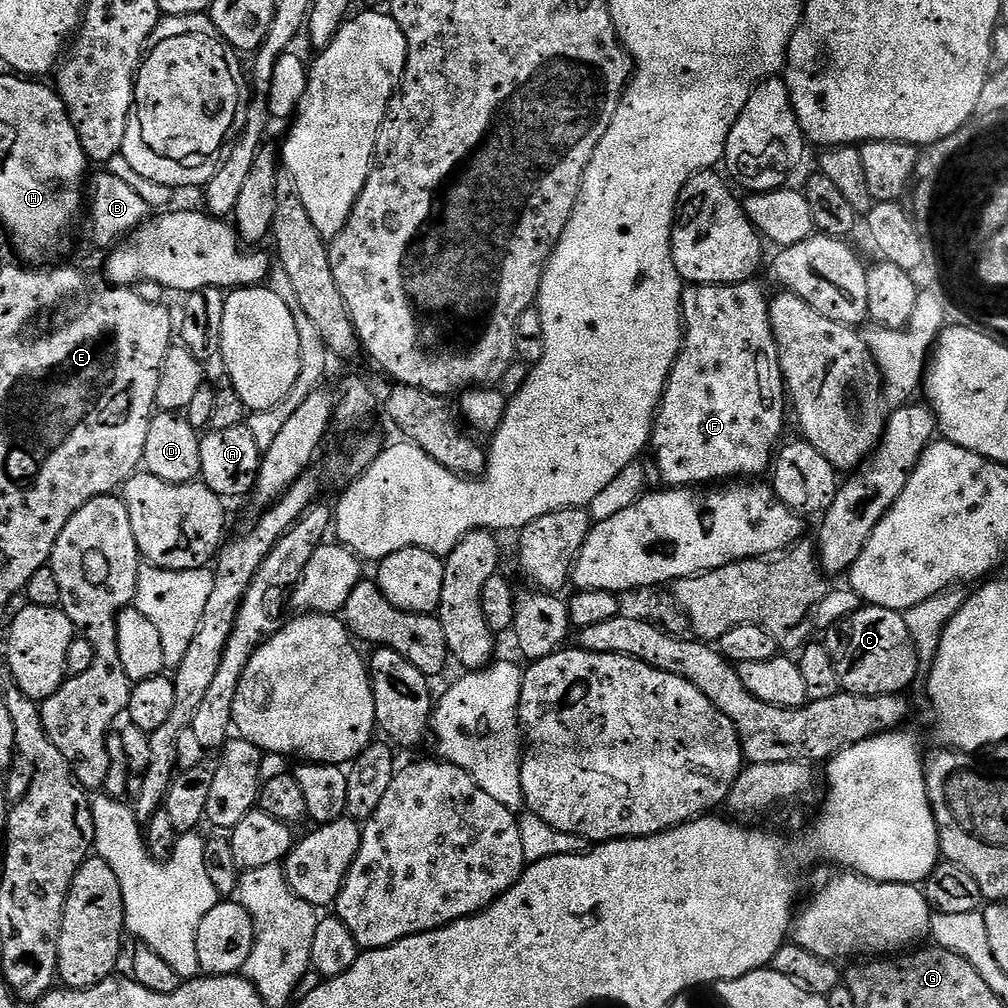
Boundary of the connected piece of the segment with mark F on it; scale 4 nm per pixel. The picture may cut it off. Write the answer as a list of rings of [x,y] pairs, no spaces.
[[[694,284],[685,287],[682,310],[684,311],[684,345],[680,347],[678,358],[672,367],[664,396],[660,400],[660,410],[656,413],[656,425],[652,427],[651,451],[656,451],[656,468],[665,481],[673,488],[693,486],[712,486],[717,482],[732,482],[737,478],[760,478],[769,471],[774,460],[774,453],[781,443],[780,435],[784,432],[784,404],[786,408],[786,385],[780,372],[780,359],[776,343],[771,338],[748,340],[748,287],[743,284]]]

